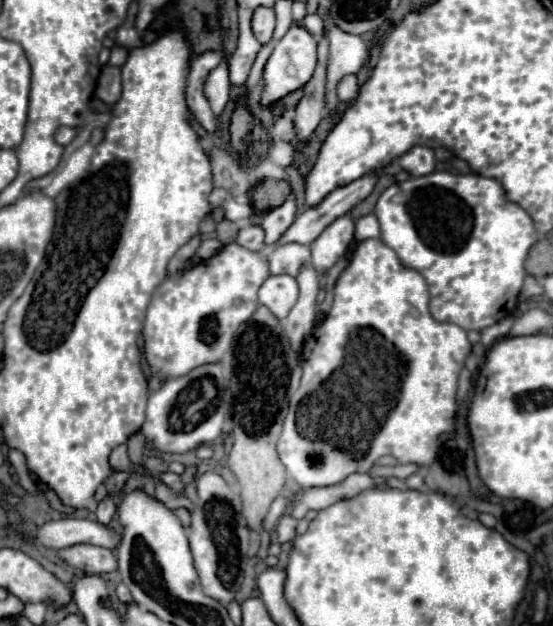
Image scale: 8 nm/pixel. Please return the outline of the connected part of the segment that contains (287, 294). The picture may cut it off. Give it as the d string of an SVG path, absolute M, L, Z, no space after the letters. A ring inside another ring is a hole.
M287 274L269 276L259 288L259 302L267 306L279 320L289 314L299 296L297 280Z

